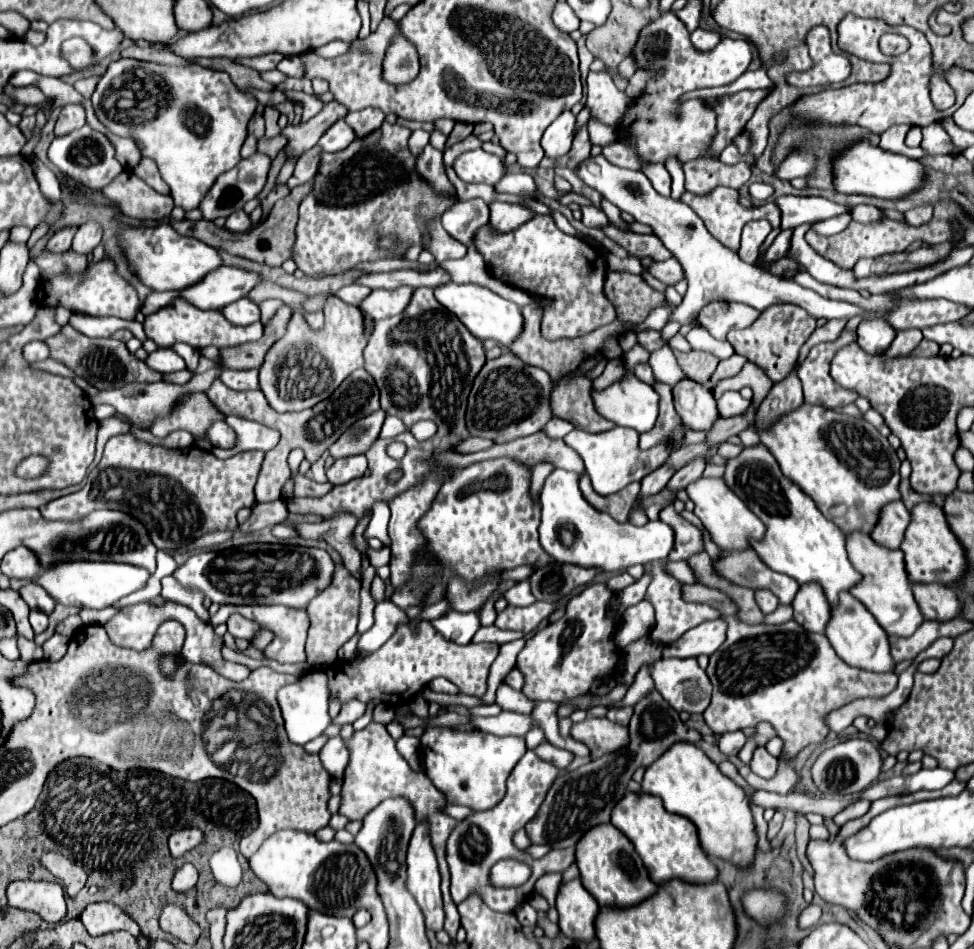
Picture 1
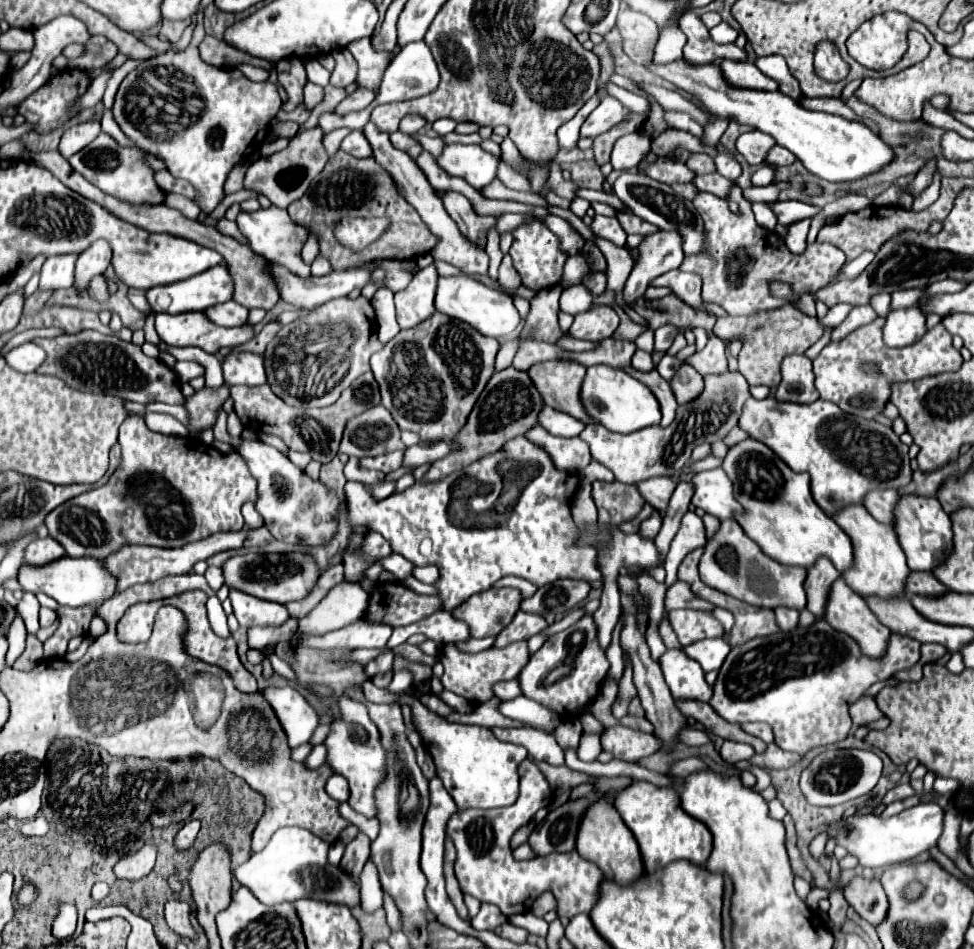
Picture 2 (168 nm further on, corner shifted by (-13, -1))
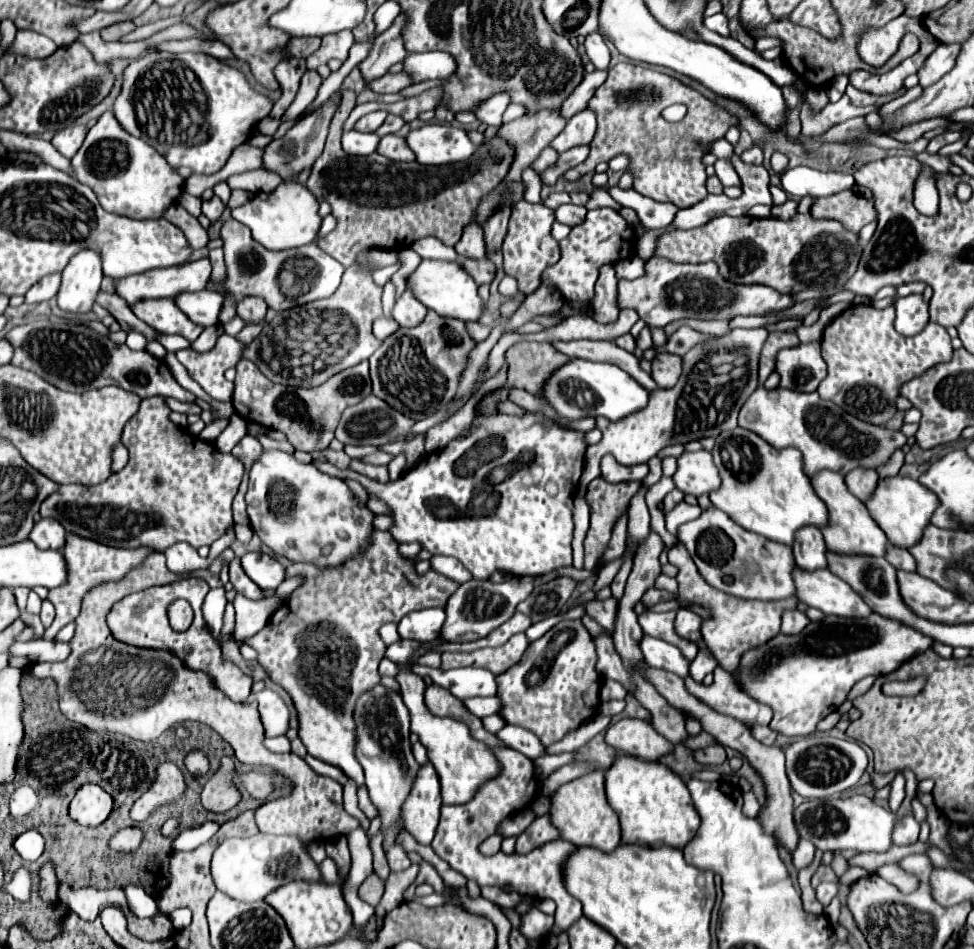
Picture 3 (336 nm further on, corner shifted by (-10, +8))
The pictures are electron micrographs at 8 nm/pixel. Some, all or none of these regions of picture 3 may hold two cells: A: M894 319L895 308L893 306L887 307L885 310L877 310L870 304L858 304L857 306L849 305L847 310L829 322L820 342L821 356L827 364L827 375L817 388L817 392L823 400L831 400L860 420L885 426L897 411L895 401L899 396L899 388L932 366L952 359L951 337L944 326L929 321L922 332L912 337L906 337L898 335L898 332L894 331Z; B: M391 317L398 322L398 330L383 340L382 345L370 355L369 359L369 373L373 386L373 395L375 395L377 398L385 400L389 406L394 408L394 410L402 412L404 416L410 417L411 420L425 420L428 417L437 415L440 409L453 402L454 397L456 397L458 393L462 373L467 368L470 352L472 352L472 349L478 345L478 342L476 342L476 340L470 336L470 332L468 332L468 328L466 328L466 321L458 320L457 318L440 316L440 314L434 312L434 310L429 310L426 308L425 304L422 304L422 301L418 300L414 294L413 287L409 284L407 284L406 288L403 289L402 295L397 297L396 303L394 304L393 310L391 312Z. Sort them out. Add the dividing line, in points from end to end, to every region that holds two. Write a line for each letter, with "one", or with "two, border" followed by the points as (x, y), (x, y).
A: one
B: two, border (429, 310), (420, 323), (410, 327), (399, 327)

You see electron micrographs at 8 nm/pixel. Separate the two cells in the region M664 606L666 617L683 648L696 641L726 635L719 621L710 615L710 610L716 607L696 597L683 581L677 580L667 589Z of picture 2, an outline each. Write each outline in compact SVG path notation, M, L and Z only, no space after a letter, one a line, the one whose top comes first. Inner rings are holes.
M678 580L667 589L664 606L667 613L670 610L677 609L692 609L706 612L716 609L713 604L696 597L696 594L693 593L688 584Z
M692 609L670 610L666 614L683 648L707 638L723 637L726 631L710 612Z

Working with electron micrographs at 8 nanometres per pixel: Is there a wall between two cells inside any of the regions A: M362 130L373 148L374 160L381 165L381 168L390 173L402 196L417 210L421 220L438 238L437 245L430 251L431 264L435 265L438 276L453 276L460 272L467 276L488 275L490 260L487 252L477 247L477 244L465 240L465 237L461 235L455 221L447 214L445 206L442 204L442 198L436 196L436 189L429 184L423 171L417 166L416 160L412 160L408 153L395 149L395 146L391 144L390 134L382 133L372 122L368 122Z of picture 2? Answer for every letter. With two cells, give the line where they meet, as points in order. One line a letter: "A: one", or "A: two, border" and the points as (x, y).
A: two, border (431, 259), (444, 260), (452, 264), (459, 272)

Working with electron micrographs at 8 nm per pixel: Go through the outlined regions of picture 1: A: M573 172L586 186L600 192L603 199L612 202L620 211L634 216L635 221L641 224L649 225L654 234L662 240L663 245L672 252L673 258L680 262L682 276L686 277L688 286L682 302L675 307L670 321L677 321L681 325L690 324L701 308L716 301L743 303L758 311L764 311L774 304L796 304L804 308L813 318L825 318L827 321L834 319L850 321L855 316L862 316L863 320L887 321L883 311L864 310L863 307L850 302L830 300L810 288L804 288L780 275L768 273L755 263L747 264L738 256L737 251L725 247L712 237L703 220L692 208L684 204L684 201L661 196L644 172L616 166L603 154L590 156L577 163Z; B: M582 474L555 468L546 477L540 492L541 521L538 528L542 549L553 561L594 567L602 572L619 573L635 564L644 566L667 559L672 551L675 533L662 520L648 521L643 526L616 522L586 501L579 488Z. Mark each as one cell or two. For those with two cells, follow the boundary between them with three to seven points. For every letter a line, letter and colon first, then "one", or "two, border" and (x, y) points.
A: one
B: one

